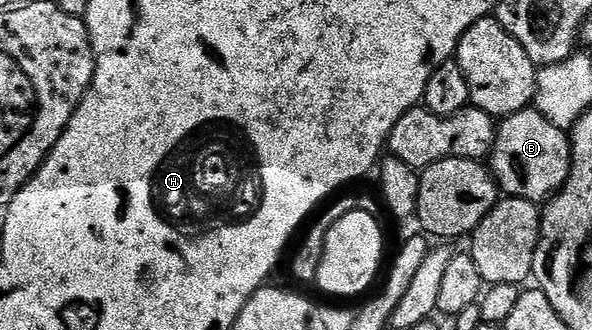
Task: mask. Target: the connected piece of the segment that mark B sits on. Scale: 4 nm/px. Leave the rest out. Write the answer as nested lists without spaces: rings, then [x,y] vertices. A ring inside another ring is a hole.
[[[533,107],[505,117],[498,126],[490,157],[490,171],[505,197],[517,196],[537,206],[556,195],[572,169],[572,141],[569,133],[554,126]]]

